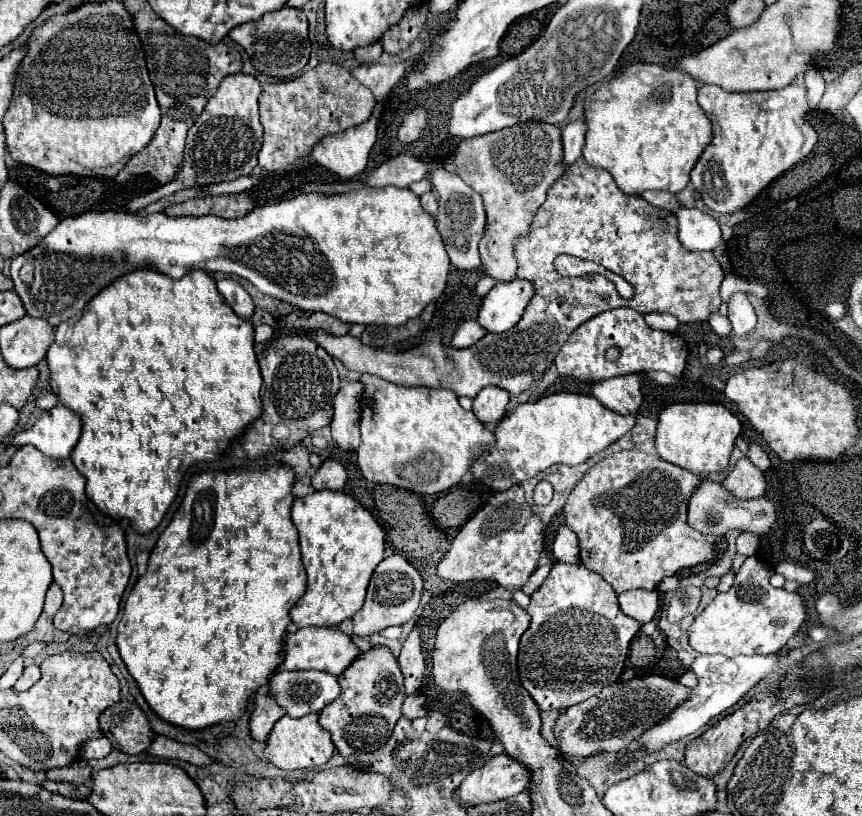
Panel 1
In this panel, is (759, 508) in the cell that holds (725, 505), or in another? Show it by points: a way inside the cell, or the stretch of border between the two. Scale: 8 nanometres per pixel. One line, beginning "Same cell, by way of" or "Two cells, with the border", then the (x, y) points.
Same cell, by way of (746, 505)

